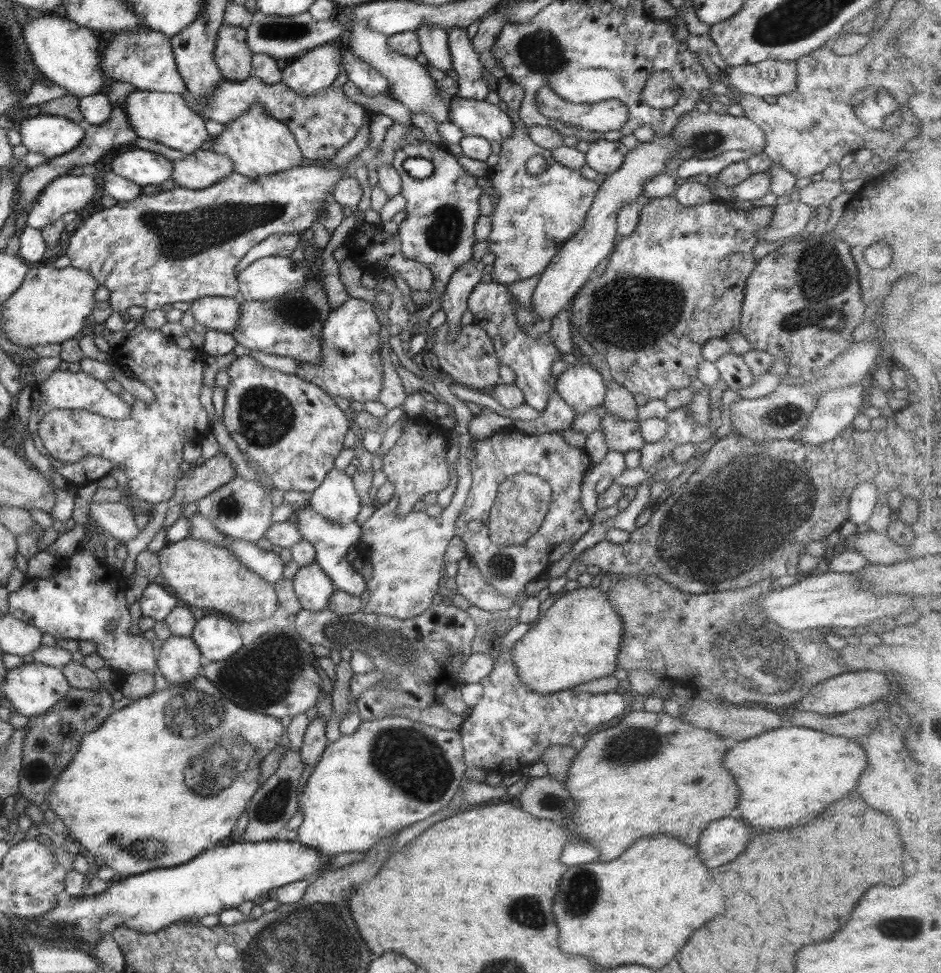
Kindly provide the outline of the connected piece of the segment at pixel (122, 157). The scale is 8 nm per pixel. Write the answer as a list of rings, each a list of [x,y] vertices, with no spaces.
[[[141,149],[120,151],[109,162],[109,168],[117,176],[130,180],[137,186],[157,186],[169,179],[171,160],[159,153]]]

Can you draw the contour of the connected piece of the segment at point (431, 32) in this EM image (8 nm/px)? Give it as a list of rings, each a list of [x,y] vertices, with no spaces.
[[[419,23],[414,30],[420,52],[433,68],[446,74],[450,70],[451,57],[447,46],[447,33],[433,23]]]

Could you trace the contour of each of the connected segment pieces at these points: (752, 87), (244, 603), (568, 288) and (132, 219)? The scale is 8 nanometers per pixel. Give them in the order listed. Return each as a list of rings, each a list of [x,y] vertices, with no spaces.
[[[763,60],[755,64],[729,66],[720,71],[719,82],[732,86],[736,92],[762,98],[779,96],[794,89],[794,62]]]
[[[188,536],[183,540],[163,546],[157,555],[161,578],[174,590],[175,598],[184,606],[211,608],[220,614],[239,618],[243,622],[263,620],[271,616],[279,605],[276,601],[274,586],[257,577],[254,572],[245,568],[226,548],[216,546],[204,540],[193,540]]]
[[[657,138],[648,143],[637,143],[637,146],[628,151],[621,166],[607,175],[600,185],[589,210],[587,211],[583,226],[553,255],[549,264],[540,272],[538,282],[531,294],[531,313],[535,313],[541,320],[552,319],[571,301],[582,284],[591,277],[593,268],[599,261],[608,256],[614,249],[616,225],[614,224],[617,209],[642,194],[642,184],[650,176],[664,172],[665,160],[675,158],[676,145],[672,139]]]
[[[343,164],[339,167],[331,167],[327,169],[324,166],[315,165],[299,165],[298,167],[291,167],[284,171],[269,173],[268,175],[261,175],[256,177],[243,176],[231,171],[227,176],[221,177],[215,184],[209,185],[204,189],[188,189],[175,187],[173,190],[157,191],[150,195],[139,195],[129,202],[117,201],[113,206],[104,208],[86,218],[82,224],[77,225],[75,230],[69,236],[69,241],[65,242],[61,253],[67,256],[70,260],[70,265],[73,268],[84,270],[92,275],[93,280],[99,286],[107,288],[109,297],[107,303],[111,307],[113,313],[123,314],[127,308],[140,307],[145,311],[159,309],[161,306],[175,302],[191,303],[193,300],[205,296],[221,296],[221,297],[238,297],[238,284],[236,281],[237,263],[245,256],[245,253],[258,242],[261,242],[266,236],[270,234],[285,234],[285,233],[301,233],[302,230],[309,228],[313,221],[318,218],[318,209],[322,206],[324,209],[324,198],[328,192],[331,193],[333,185],[345,176],[341,169],[347,165]]]

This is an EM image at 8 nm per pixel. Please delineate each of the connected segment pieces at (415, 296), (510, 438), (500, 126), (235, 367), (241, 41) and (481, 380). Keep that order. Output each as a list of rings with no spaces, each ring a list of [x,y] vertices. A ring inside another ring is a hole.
[[[436,143],[405,145],[394,152],[391,166],[400,178],[399,194],[405,199],[406,217],[399,223],[398,237],[403,256],[425,265],[433,275],[431,291],[416,293],[410,291],[407,297],[411,310],[420,310],[431,300],[441,298],[452,272],[472,257],[473,224],[479,216],[477,201],[485,198],[482,188],[476,184],[476,177],[469,175],[457,163],[456,157]],[[420,158],[431,162],[433,170],[427,178],[409,176],[402,167],[403,161]]]
[[[508,425],[493,434],[490,438],[484,440],[473,439],[471,441],[472,461],[470,462],[470,473],[472,481],[468,490],[467,498],[465,499],[463,508],[458,514],[455,521],[454,536],[459,537],[464,544],[464,549],[467,558],[473,561],[475,568],[479,570],[479,574],[483,576],[483,582],[487,586],[491,586],[498,590],[498,595],[509,597],[519,604],[523,601],[521,594],[525,592],[524,585],[533,580],[543,568],[549,566],[548,556],[552,551],[554,544],[563,543],[571,547],[575,544],[584,532],[590,527],[590,519],[587,519],[585,511],[579,503],[579,486],[583,475],[592,465],[592,461],[588,457],[584,448],[577,449],[567,445],[562,436],[558,432],[541,433],[534,435],[525,435],[517,430],[514,426]],[[525,472],[525,474],[537,474],[541,480],[544,480],[551,491],[550,503],[543,517],[540,527],[522,544],[514,547],[498,547],[491,543],[488,539],[487,524],[481,520],[481,530],[470,533],[465,525],[471,522],[471,518],[475,520],[475,512],[489,512],[489,508],[493,506],[495,500],[495,492],[499,488],[499,484],[509,478],[513,473]]]
[[[458,97],[448,102],[447,121],[459,128],[463,136],[479,136],[488,141],[500,142],[512,129],[507,113],[497,105]]]
[[[237,356],[226,368],[229,383],[224,388],[222,424],[231,440],[246,458],[252,460],[277,490],[312,492],[334,467],[333,460],[343,450],[343,439],[350,422],[345,414],[318,386],[307,383],[293,374],[282,374],[265,368],[249,356]]]
[[[221,23],[213,47],[213,60],[222,77],[242,81],[251,76],[252,52],[245,42],[244,28]]]
[[[443,323],[430,333],[430,341],[433,342],[432,354],[438,362],[438,370],[449,377],[452,382],[462,384],[473,390],[481,390],[485,386],[492,388],[500,382],[498,376],[499,363],[489,336],[478,325],[471,323],[461,326],[457,336],[451,342],[445,342],[447,337],[447,324]]]

